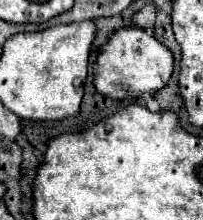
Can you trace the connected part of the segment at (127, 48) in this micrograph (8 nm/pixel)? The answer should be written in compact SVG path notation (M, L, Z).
M122 27L100 49L94 67L94 87L98 93L112 99L156 93L162 87L166 87L172 69L174 69L174 57L166 45L162 45L156 37L148 35L140 27Z

